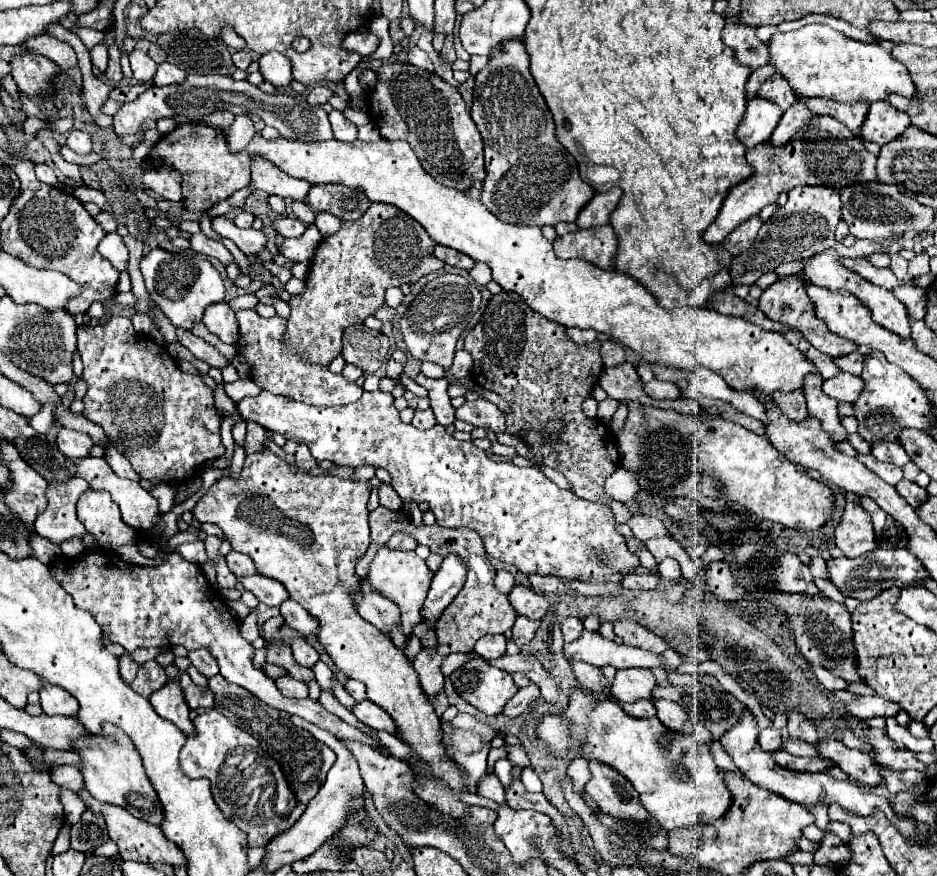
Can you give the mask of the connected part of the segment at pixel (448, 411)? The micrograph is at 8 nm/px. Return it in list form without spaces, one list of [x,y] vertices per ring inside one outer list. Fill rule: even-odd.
[[[417,375],[413,379],[415,383],[423,385],[427,391],[429,391],[429,401],[431,401],[431,409],[437,417],[437,423],[447,427],[447,425],[453,425],[455,423],[455,409],[451,407],[451,399],[447,395],[447,387],[449,387],[449,381],[443,377],[443,379],[437,379],[437,381],[429,381],[425,375]]]

